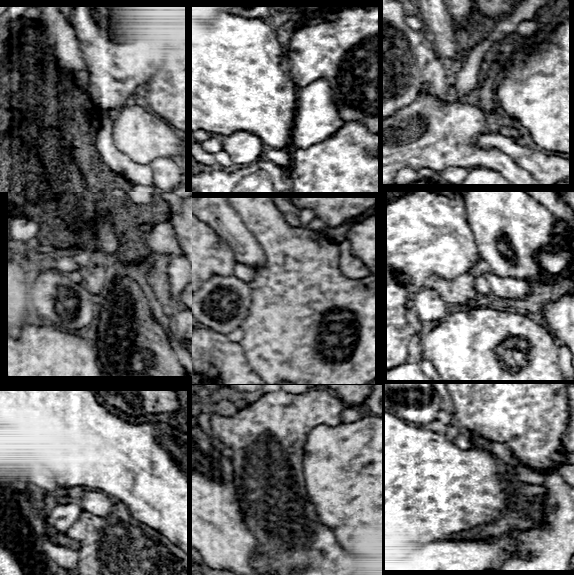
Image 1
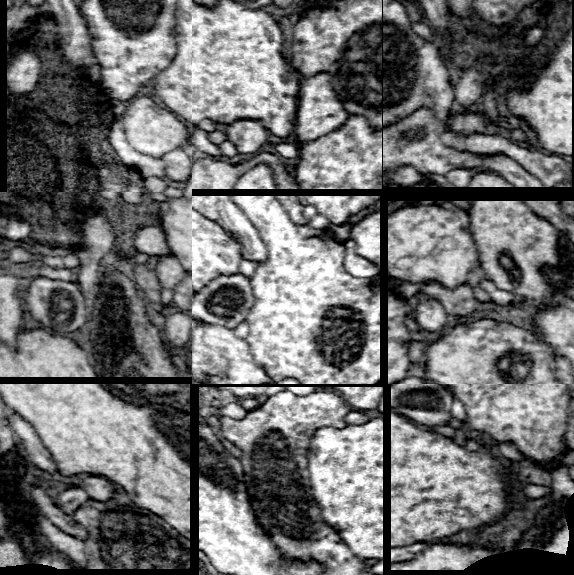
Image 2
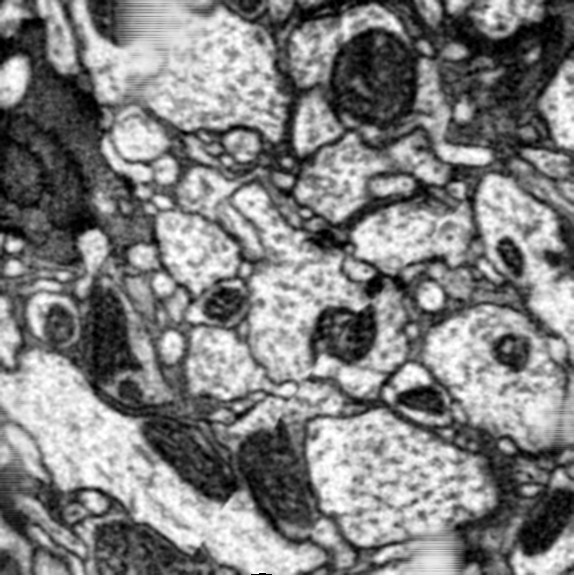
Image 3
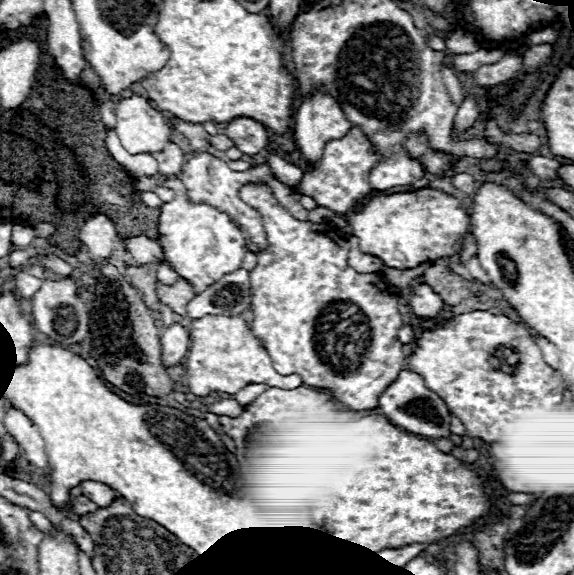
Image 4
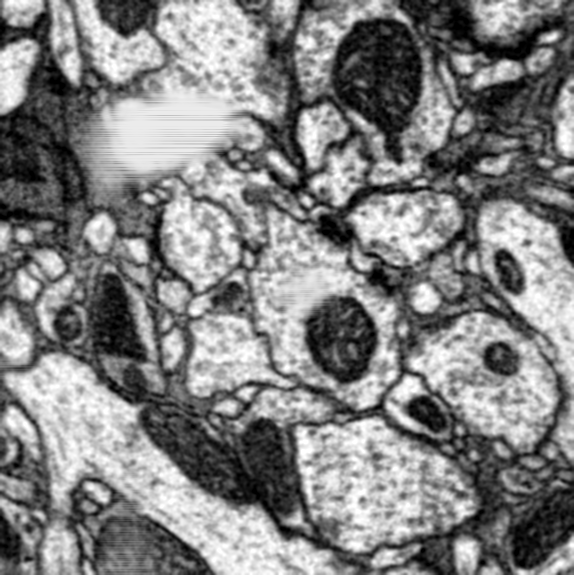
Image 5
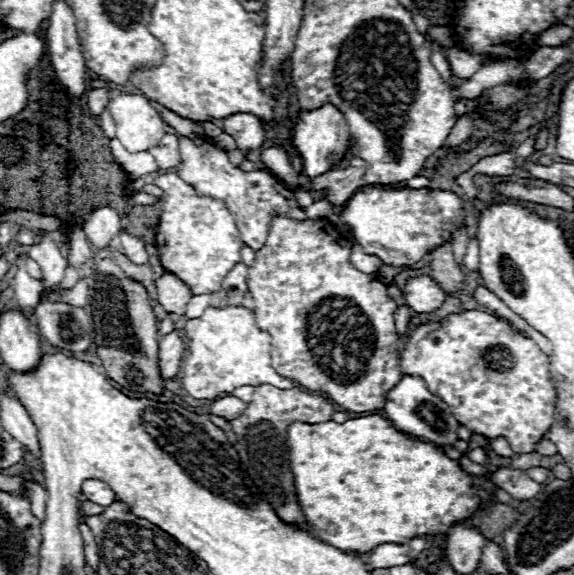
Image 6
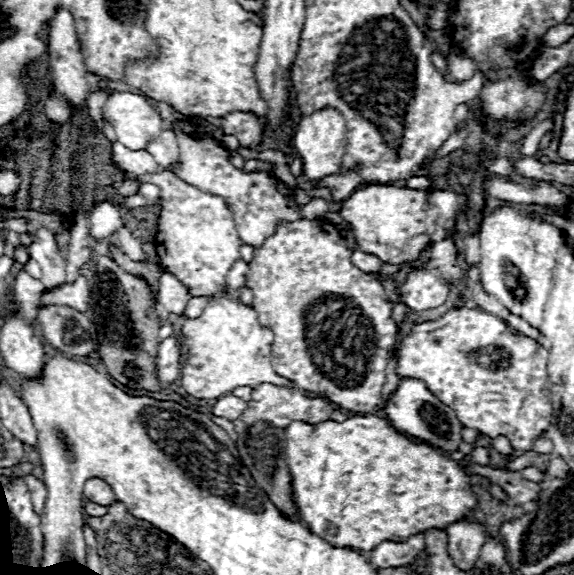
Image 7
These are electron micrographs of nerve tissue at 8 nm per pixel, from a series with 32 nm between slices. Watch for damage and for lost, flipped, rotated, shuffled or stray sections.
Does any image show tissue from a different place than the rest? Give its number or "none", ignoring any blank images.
none

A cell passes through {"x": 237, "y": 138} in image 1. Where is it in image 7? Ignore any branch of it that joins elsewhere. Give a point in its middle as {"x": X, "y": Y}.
{"x": 245, "y": 125}

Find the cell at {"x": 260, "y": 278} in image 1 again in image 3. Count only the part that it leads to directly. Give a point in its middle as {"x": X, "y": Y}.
{"x": 360, "y": 343}

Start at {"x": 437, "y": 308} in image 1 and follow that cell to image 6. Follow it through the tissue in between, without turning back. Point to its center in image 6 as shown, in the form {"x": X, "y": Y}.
{"x": 421, "y": 293}

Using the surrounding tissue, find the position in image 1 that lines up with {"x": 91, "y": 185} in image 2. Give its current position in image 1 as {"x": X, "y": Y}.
{"x": 79, "y": 191}

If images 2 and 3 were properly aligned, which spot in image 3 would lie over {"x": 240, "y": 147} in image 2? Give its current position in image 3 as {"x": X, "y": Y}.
{"x": 236, "y": 158}

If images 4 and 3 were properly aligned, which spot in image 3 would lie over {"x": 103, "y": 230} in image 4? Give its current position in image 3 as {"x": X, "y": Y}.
{"x": 98, "y": 238}

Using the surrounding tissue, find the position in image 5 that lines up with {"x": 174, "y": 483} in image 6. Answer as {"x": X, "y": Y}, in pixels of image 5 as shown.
{"x": 174, "y": 483}

